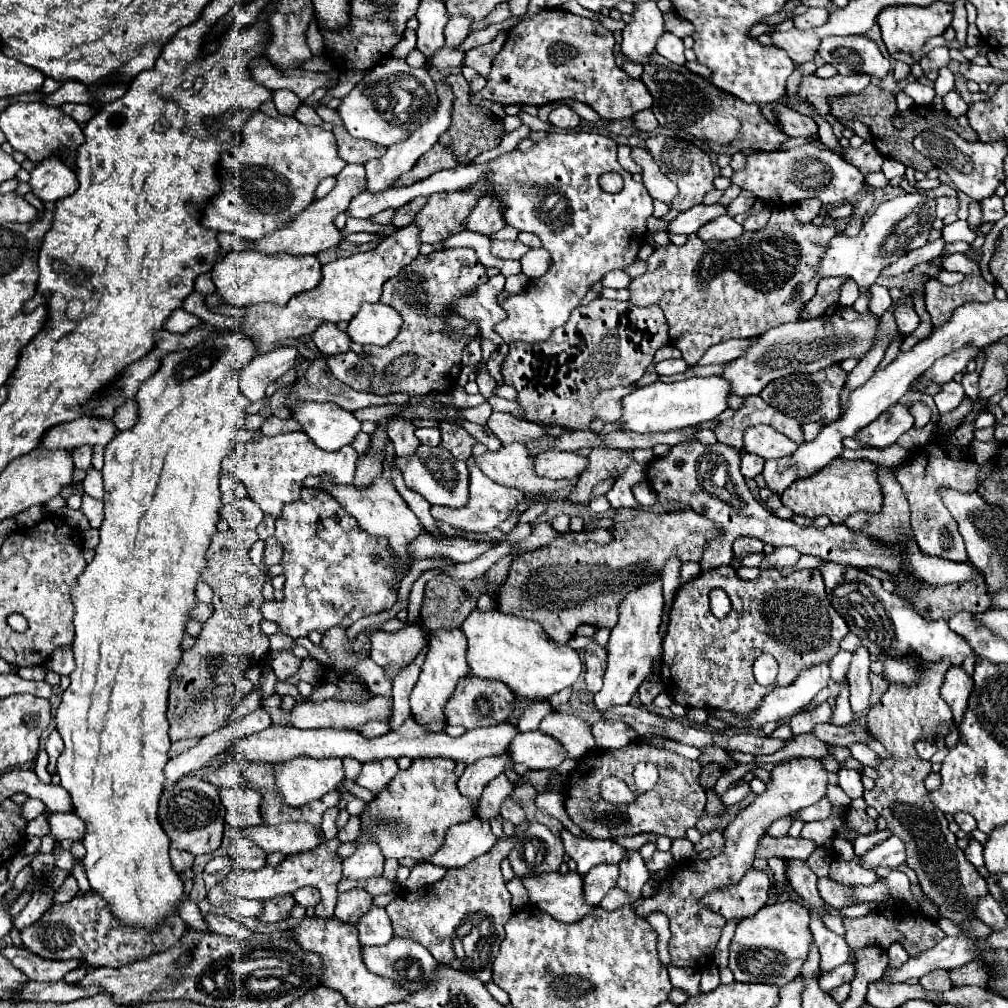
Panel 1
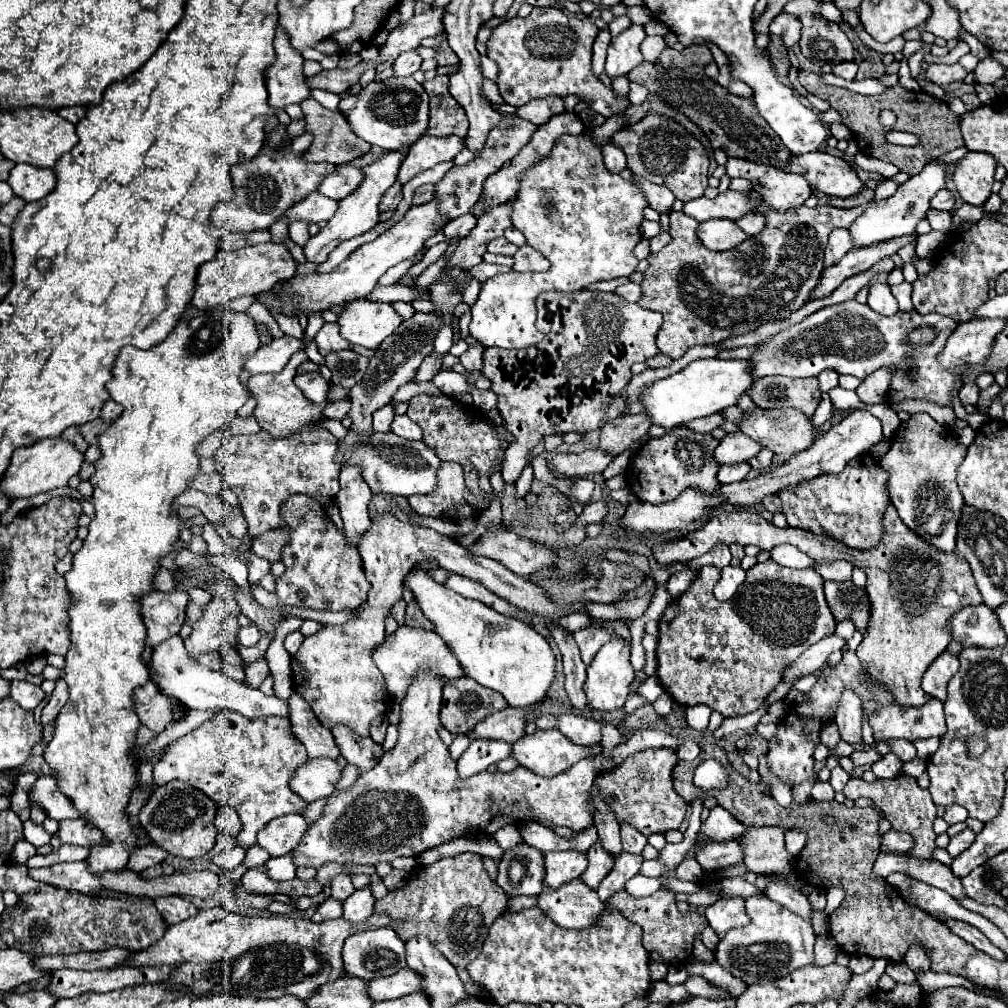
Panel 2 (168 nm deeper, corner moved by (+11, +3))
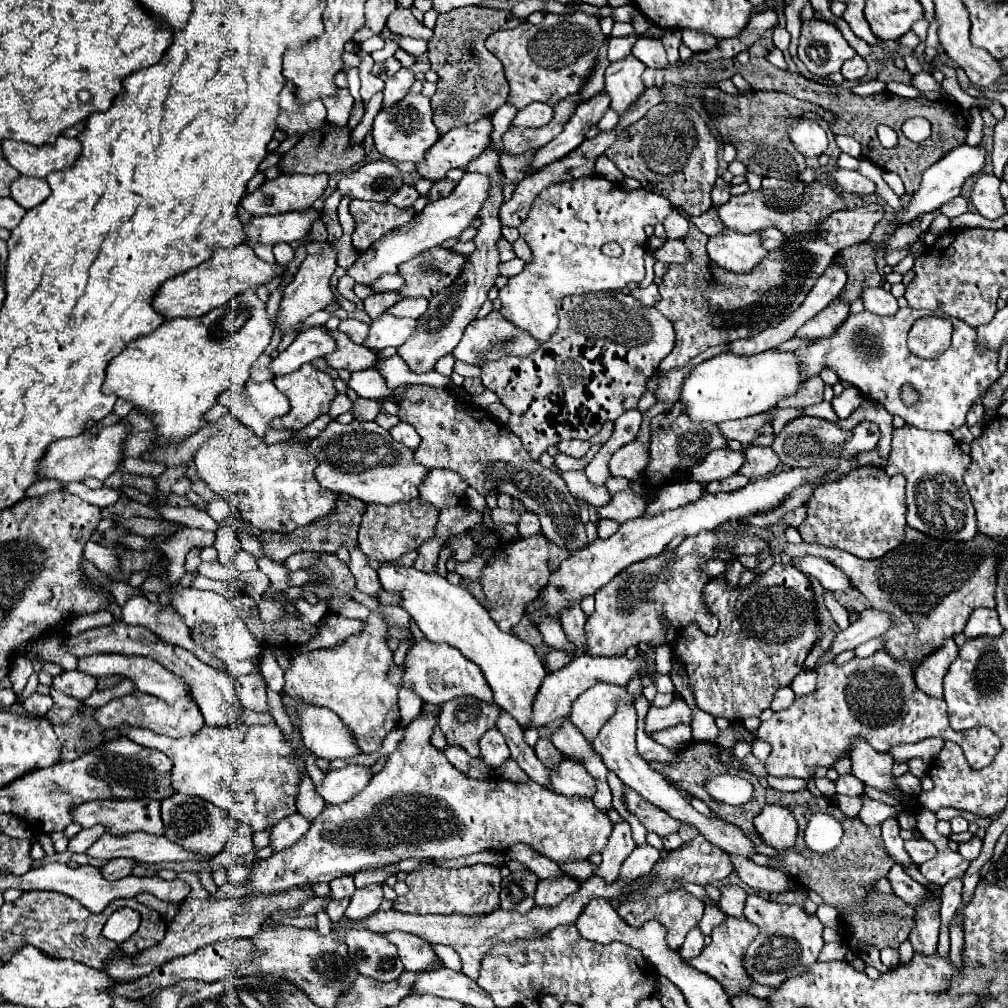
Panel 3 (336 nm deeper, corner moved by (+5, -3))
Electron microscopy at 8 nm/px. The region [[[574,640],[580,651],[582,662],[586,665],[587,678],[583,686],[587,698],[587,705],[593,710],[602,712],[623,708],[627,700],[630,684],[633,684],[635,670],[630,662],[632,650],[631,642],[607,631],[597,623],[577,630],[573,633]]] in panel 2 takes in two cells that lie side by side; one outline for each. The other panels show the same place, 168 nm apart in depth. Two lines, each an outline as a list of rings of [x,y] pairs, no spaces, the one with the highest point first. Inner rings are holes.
[[[591,623],[590,626],[573,633],[582,662],[584,662],[586,667],[592,663],[592,660],[594,660],[594,657],[601,650],[602,646],[607,641],[614,639],[616,635],[616,633],[607,631],[597,623]]]
[[[619,635],[607,641],[596,654],[592,663],[586,667],[587,678],[583,686],[587,698],[587,705],[593,710],[602,712],[623,708],[627,700],[630,684],[633,684],[635,670],[630,662],[632,644]]]

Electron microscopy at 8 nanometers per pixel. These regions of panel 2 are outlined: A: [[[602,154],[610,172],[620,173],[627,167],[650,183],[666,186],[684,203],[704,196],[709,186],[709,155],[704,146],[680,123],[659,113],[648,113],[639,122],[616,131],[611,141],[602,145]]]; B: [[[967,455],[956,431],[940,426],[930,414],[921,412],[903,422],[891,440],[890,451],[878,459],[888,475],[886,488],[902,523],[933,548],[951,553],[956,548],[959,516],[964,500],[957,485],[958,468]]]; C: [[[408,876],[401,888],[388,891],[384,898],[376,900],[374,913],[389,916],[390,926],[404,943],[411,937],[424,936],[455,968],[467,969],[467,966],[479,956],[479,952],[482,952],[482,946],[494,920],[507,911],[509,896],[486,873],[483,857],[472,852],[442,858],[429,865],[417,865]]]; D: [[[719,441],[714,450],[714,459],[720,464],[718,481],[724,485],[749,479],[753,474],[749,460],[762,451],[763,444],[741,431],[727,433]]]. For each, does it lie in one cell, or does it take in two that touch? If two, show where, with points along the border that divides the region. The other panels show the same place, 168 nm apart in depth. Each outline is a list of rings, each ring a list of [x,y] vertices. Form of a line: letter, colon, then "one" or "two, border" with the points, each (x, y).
A: two, border (611, 141), (624, 152), (627, 166)
B: one
C: one
D: two, border (748, 462), (723, 463), (720, 465)

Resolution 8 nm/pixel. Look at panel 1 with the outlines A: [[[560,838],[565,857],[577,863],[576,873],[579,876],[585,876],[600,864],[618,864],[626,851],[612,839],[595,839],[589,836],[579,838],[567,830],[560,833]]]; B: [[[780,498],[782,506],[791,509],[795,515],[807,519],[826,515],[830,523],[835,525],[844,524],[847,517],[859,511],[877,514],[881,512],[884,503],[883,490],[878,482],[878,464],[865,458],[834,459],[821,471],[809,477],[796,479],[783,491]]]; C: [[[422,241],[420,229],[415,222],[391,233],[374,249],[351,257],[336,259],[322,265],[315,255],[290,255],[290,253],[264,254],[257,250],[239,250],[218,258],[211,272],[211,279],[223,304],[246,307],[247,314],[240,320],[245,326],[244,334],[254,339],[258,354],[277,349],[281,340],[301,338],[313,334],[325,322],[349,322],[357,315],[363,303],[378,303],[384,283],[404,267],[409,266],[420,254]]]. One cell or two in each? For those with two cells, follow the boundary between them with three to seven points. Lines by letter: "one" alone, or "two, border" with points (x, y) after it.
A: one
B: one
C: two, border (322, 265), (320, 280), (313, 288), (291, 296), (282, 305), (266, 301), (247, 308)

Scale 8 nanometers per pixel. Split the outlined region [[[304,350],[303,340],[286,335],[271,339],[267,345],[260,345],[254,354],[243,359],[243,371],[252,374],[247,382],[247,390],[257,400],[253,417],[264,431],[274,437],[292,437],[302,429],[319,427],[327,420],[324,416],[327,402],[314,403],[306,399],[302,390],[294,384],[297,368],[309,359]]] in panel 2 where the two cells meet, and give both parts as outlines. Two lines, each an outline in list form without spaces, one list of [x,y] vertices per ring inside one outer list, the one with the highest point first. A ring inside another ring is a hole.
[[[292,336],[271,339],[271,343],[260,348],[243,359],[243,371],[249,374],[267,374],[282,372],[297,350],[305,348],[304,341]]]
[[[305,348],[297,350],[282,372],[252,375],[247,382],[249,394],[257,400],[253,417],[264,431],[266,430],[274,437],[292,437],[298,435],[302,429],[319,427],[323,421],[327,420],[324,416],[324,407],[327,402],[314,403],[306,399],[302,390],[294,384],[297,368],[309,359],[304,350]]]

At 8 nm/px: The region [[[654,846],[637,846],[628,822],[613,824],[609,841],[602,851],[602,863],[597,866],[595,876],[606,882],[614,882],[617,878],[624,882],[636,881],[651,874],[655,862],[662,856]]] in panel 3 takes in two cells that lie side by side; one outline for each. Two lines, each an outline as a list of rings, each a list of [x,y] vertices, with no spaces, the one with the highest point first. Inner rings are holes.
[[[625,821],[614,823],[608,844],[601,854],[602,863],[597,866],[595,876],[603,878],[608,883],[617,880],[624,860],[636,846],[630,824]]]
[[[636,846],[624,860],[619,878],[629,883],[651,874],[655,862],[662,856],[660,853],[654,846]]]

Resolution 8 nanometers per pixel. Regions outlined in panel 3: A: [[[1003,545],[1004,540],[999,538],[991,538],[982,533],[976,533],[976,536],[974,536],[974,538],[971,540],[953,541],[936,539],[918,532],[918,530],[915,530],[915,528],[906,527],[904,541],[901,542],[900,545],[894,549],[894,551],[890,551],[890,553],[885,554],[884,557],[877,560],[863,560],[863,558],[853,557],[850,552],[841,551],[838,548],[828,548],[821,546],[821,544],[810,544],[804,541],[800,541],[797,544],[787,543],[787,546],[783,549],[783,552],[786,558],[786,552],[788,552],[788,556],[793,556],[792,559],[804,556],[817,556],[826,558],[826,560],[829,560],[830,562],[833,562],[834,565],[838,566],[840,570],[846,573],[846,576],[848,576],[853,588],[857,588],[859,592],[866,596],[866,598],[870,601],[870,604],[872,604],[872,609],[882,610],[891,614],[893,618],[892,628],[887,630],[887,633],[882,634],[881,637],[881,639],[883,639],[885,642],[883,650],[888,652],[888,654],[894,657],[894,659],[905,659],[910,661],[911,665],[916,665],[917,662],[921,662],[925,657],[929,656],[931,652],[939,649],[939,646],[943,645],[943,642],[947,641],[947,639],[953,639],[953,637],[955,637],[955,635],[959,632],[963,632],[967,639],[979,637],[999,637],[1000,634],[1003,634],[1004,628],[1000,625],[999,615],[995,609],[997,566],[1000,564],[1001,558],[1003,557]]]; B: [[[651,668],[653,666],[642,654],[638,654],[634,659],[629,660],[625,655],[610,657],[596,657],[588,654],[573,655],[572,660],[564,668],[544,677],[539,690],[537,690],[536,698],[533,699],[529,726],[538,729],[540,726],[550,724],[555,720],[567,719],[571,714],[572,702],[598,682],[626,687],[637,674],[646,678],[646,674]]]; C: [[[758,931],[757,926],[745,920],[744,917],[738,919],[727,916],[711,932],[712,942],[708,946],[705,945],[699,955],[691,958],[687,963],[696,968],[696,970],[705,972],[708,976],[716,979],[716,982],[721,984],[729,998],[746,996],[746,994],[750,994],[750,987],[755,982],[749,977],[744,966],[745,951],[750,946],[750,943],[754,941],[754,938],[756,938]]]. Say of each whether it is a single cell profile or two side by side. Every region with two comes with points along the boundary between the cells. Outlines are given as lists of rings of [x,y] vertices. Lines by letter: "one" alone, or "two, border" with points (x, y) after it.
A: two, border (994, 609), (982, 606), (976, 607), (967, 617), (963, 631)
B: one
C: one

